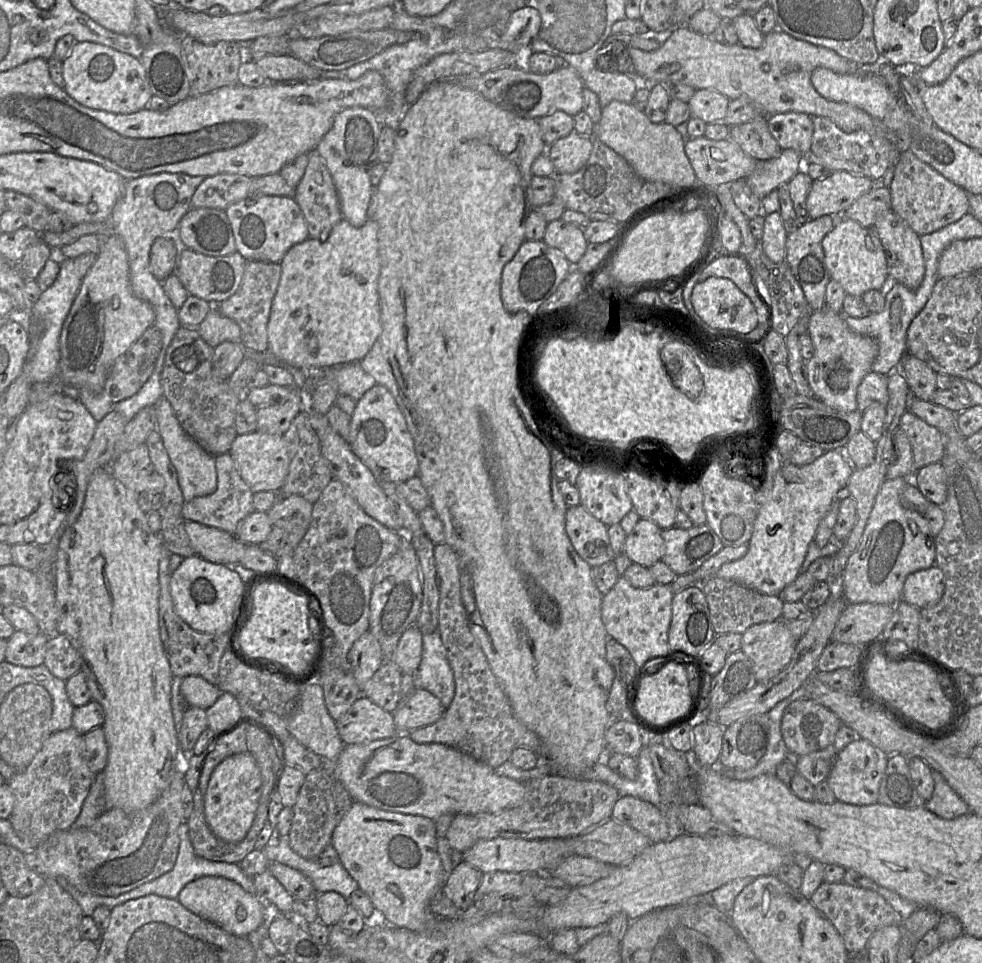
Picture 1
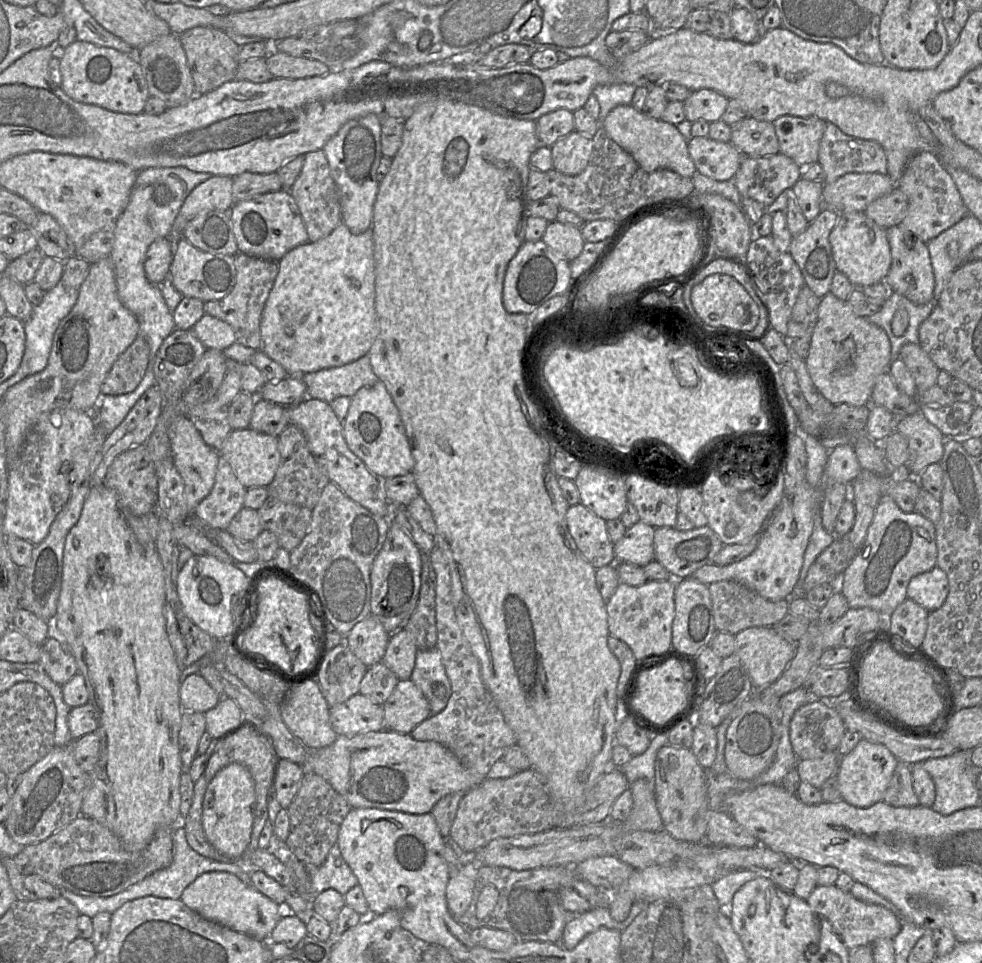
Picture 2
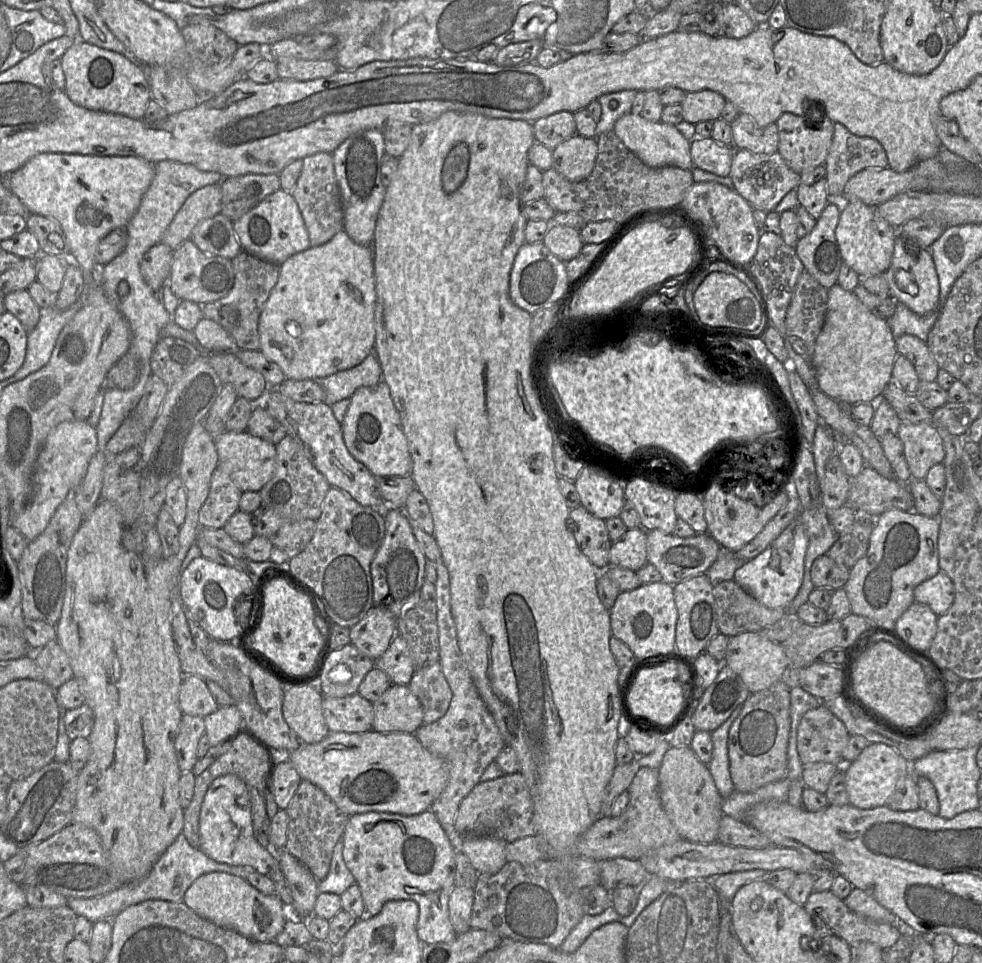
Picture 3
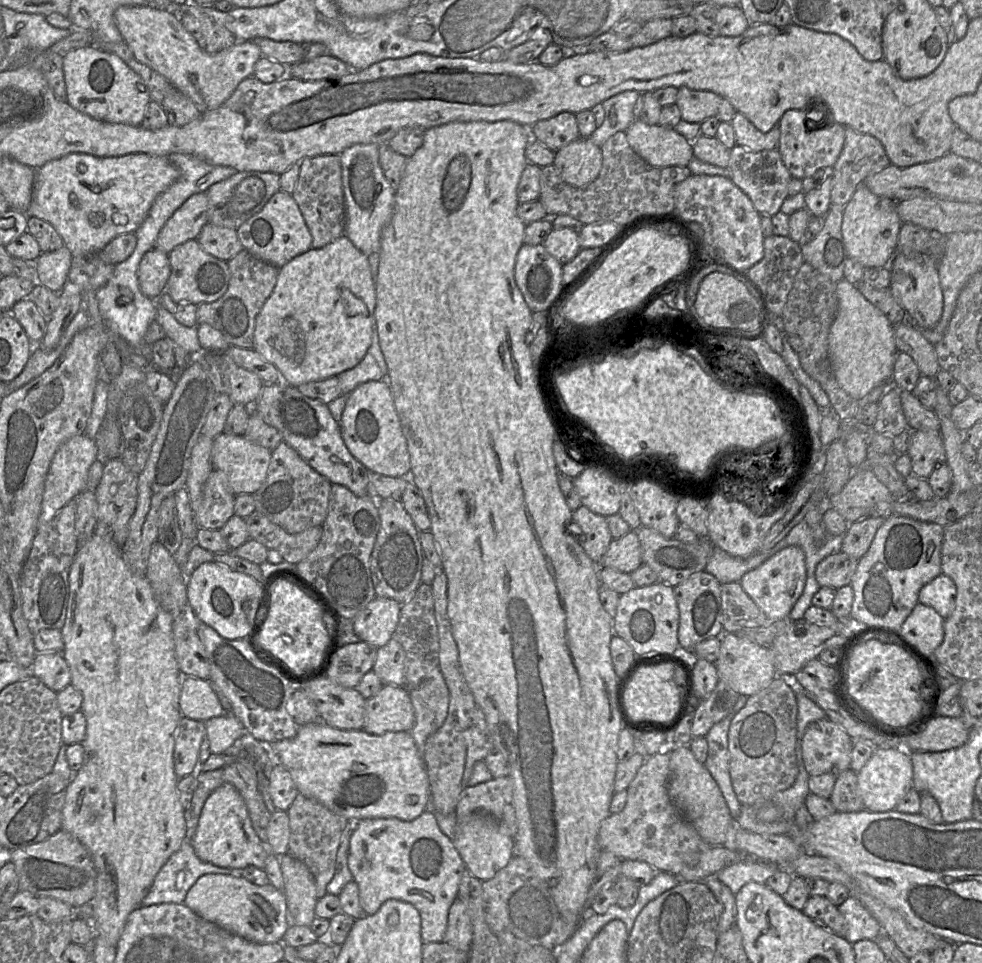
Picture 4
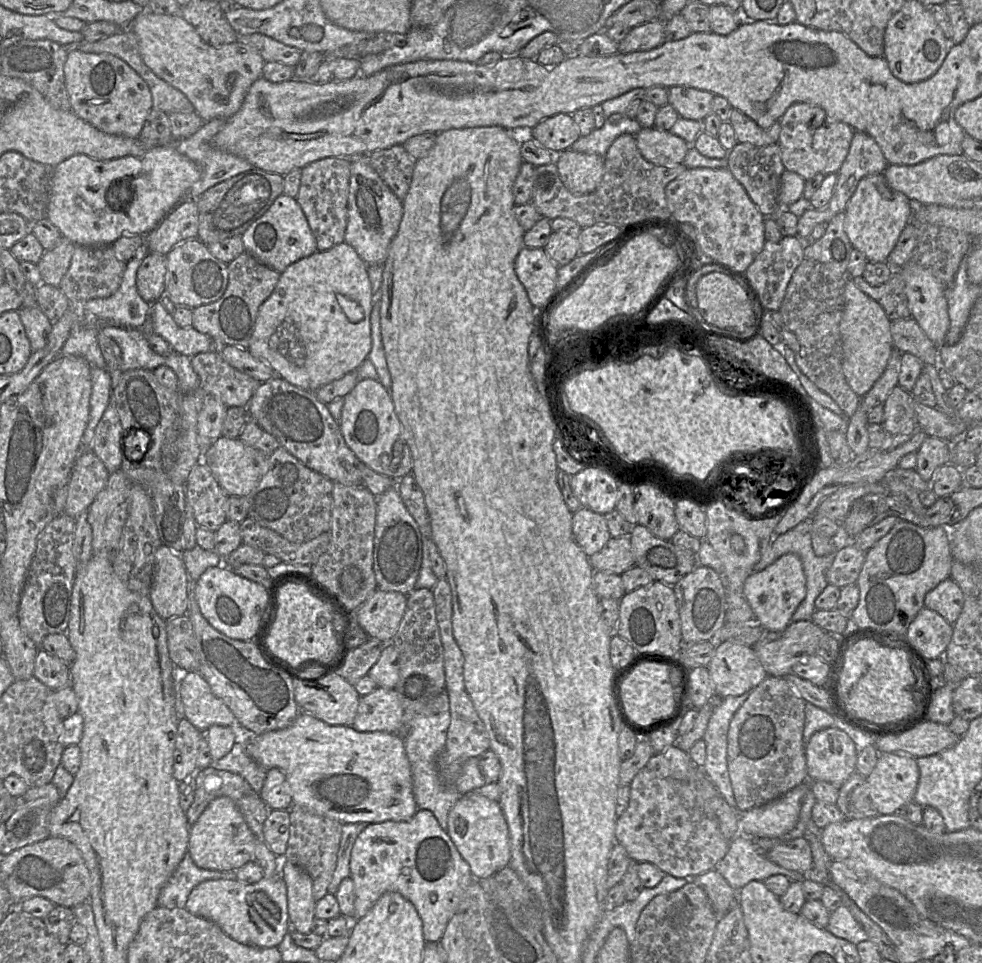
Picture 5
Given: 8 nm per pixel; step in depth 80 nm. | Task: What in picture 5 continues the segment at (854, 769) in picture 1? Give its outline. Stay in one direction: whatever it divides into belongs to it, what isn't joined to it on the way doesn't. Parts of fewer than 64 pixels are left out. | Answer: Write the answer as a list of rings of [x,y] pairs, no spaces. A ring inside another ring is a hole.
[[[880,753],[873,771],[866,777],[869,797],[881,815],[895,814],[897,810],[913,801],[919,781],[919,768],[916,758],[902,753]]]

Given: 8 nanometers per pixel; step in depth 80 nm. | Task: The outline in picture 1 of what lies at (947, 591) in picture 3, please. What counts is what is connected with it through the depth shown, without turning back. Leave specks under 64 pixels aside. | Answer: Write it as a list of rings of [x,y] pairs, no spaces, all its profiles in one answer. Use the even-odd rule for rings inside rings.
[[[934,565],[907,576],[901,600],[918,609],[923,609],[938,603],[944,594],[944,590],[944,573],[937,565]]]

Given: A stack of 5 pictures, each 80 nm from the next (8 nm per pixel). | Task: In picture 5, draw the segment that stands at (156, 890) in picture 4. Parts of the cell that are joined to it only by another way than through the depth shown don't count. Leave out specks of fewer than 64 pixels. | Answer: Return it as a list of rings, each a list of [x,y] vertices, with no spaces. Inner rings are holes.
[[[187,852],[160,891],[157,905],[166,908],[185,908],[192,889],[206,880],[236,879],[236,871],[216,871],[199,868]]]

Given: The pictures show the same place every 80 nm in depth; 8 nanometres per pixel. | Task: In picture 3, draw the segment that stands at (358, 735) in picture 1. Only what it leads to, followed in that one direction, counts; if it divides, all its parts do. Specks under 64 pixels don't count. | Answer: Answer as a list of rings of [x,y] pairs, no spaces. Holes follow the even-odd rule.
[[[359,693],[340,698],[324,696],[322,709],[330,732],[358,733],[372,730],[373,703]]]

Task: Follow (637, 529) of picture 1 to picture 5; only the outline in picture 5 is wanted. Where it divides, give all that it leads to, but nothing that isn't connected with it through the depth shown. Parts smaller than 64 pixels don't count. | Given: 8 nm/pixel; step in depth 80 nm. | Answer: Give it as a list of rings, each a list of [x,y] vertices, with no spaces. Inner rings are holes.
[[[629,536],[611,537],[605,546],[589,557],[595,571],[623,574],[635,566],[635,558]]]

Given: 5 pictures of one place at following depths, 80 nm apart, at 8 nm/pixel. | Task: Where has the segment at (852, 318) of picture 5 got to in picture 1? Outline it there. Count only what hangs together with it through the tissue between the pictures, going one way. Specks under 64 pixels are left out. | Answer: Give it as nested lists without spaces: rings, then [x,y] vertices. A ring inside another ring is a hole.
[[[824,301],[824,308],[822,310],[812,311],[808,315],[807,324],[806,324],[806,332],[809,334],[810,338],[813,342],[813,346],[814,346],[813,357],[810,360],[806,361],[808,382],[809,382],[809,385],[811,387],[812,391],[813,391],[814,396],[817,397],[818,399],[820,399],[826,405],[836,408],[840,411],[852,412],[852,411],[857,410],[857,389],[858,389],[860,383],[862,382],[863,378],[869,372],[871,372],[872,364],[878,355],[878,345],[877,345],[876,341],[871,337],[858,334],[858,333],[854,332],[853,330],[851,330],[845,320],[845,316],[843,315],[843,313],[834,313],[833,311],[825,308],[825,301]]]

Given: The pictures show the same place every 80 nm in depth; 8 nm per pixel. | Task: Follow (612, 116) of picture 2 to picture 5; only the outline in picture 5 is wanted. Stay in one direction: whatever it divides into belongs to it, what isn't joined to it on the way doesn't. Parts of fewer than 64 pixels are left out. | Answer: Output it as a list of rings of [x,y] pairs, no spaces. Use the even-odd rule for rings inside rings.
[[[655,127],[642,128],[635,140],[641,155],[658,166],[683,163],[689,150],[689,143],[684,139]]]

